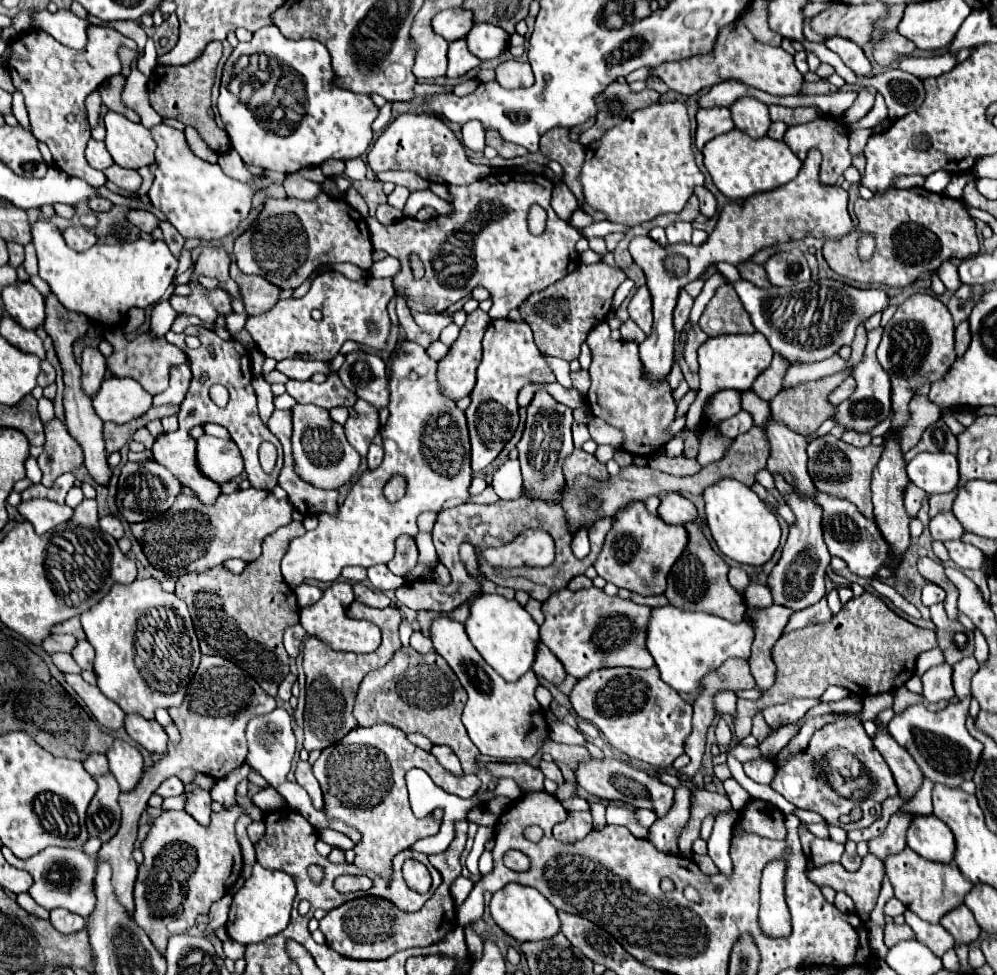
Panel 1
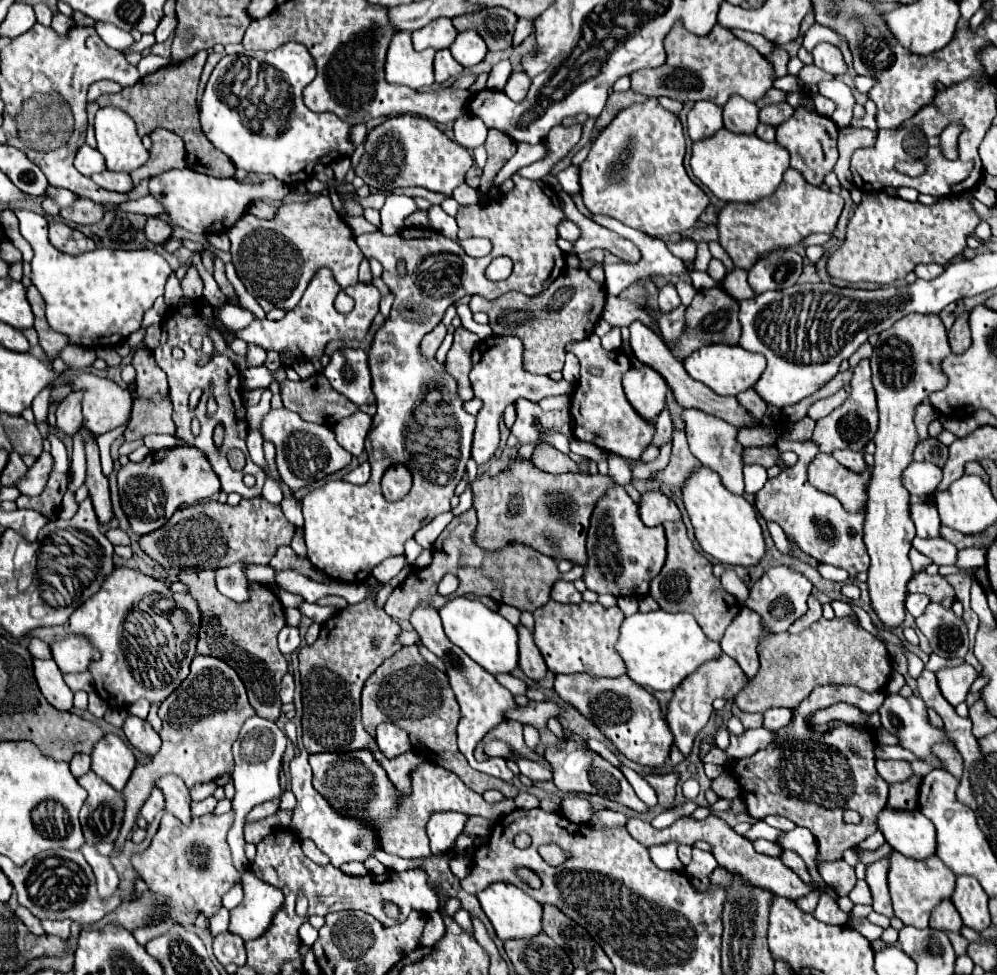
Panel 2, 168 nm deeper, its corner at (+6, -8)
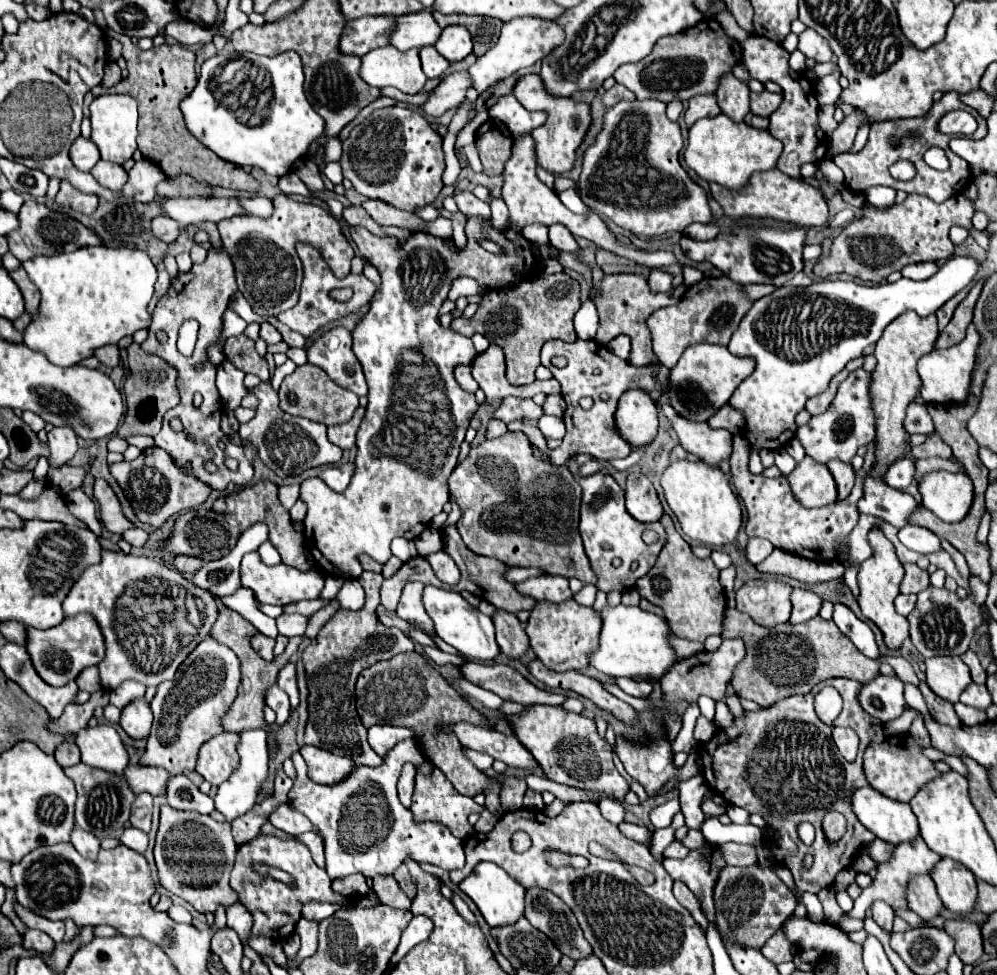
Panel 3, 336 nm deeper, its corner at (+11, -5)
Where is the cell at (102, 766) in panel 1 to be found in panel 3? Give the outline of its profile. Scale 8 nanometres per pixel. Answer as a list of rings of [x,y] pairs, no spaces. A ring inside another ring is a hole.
[[[63,742],[55,750],[55,760],[59,762],[61,768],[69,768],[69,766],[81,762],[81,752],[79,752],[75,742]]]

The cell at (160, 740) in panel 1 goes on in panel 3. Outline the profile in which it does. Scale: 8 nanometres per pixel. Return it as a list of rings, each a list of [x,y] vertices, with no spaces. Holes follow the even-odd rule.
[[[145,698],[133,700],[121,712],[121,728],[135,740],[145,740],[149,736],[151,722],[153,722],[153,714]]]

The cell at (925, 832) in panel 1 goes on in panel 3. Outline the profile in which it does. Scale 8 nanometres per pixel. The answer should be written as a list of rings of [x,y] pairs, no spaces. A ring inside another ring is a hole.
[[[859,788],[853,794],[853,810],[867,830],[893,846],[919,838],[919,822],[911,806],[881,796],[873,788]]]

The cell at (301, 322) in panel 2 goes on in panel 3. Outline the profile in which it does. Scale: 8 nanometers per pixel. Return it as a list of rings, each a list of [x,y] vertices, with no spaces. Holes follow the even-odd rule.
[[[297,244],[297,252],[299,252],[299,258],[303,262],[303,272],[305,272],[303,284],[301,284],[301,296],[299,296],[297,306],[293,306],[293,310],[281,312],[277,316],[277,320],[281,324],[287,324],[291,330],[295,330],[295,332],[299,332],[299,334],[303,334],[307,338],[313,332],[317,332],[319,328],[323,328],[323,326],[327,326],[327,324],[331,324],[335,320],[347,318],[347,316],[355,314],[361,306],[371,302],[371,298],[375,294],[375,284],[371,280],[367,280],[363,274],[349,274],[345,280],[337,280],[333,276],[331,268],[327,266],[327,262],[323,260],[323,256],[315,248],[311,248],[307,244]],[[333,288],[351,288],[353,290],[353,298],[349,302],[345,302],[345,304],[335,302],[335,300],[329,298],[329,292]]]

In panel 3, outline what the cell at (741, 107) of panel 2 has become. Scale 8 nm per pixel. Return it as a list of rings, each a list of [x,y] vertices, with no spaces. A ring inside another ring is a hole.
[[[733,74],[725,76],[721,80],[721,90],[717,90],[717,102],[725,116],[729,116],[733,122],[743,122],[743,118],[751,112],[749,108],[749,88],[739,82]]]

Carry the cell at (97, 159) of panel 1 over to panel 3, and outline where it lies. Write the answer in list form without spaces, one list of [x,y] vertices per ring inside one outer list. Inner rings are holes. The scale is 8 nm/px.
[[[77,138],[71,146],[71,152],[69,152],[73,164],[81,170],[81,172],[89,172],[99,160],[99,150],[97,146],[91,142],[91,140],[85,140],[85,138]]]

